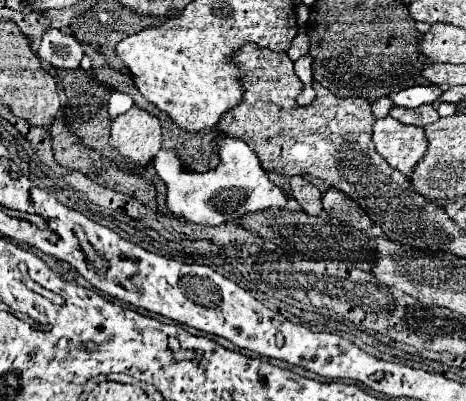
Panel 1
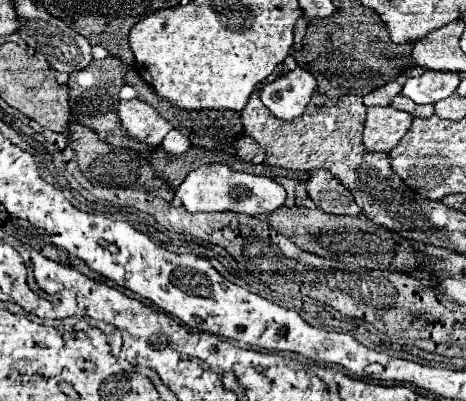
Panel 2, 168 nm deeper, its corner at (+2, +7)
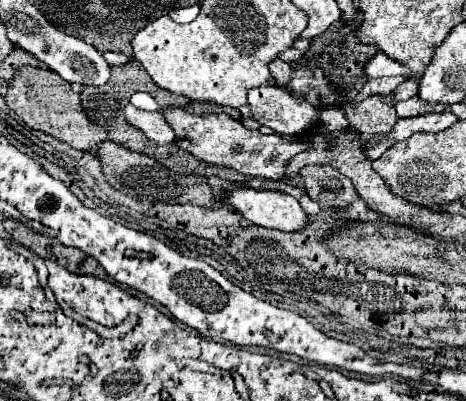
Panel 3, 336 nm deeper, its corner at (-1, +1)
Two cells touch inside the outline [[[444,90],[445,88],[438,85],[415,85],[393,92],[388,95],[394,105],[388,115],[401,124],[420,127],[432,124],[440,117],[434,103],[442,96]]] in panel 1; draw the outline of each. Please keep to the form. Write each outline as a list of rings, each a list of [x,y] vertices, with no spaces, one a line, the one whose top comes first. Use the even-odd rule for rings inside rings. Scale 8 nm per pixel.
[[[415,85],[405,88],[399,92],[393,92],[388,95],[388,99],[393,101],[393,105],[401,108],[417,108],[424,104],[434,104],[439,96],[442,96],[445,88],[438,85],[422,86]]]
[[[424,104],[410,109],[394,106],[388,115],[397,120],[397,122],[401,122],[401,124],[420,127],[432,124],[440,117],[434,104]]]

